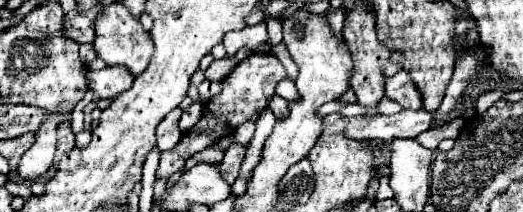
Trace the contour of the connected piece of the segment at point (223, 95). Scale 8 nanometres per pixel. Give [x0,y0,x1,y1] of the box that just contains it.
[156,52,286,178]

